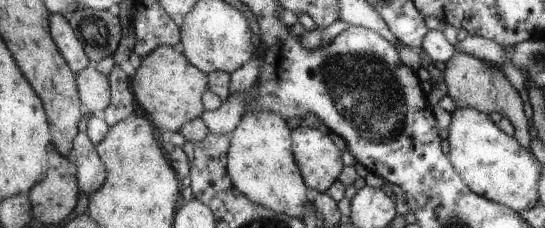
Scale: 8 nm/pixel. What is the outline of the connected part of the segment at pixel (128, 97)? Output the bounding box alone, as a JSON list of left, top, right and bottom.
[101,64,134,127]

